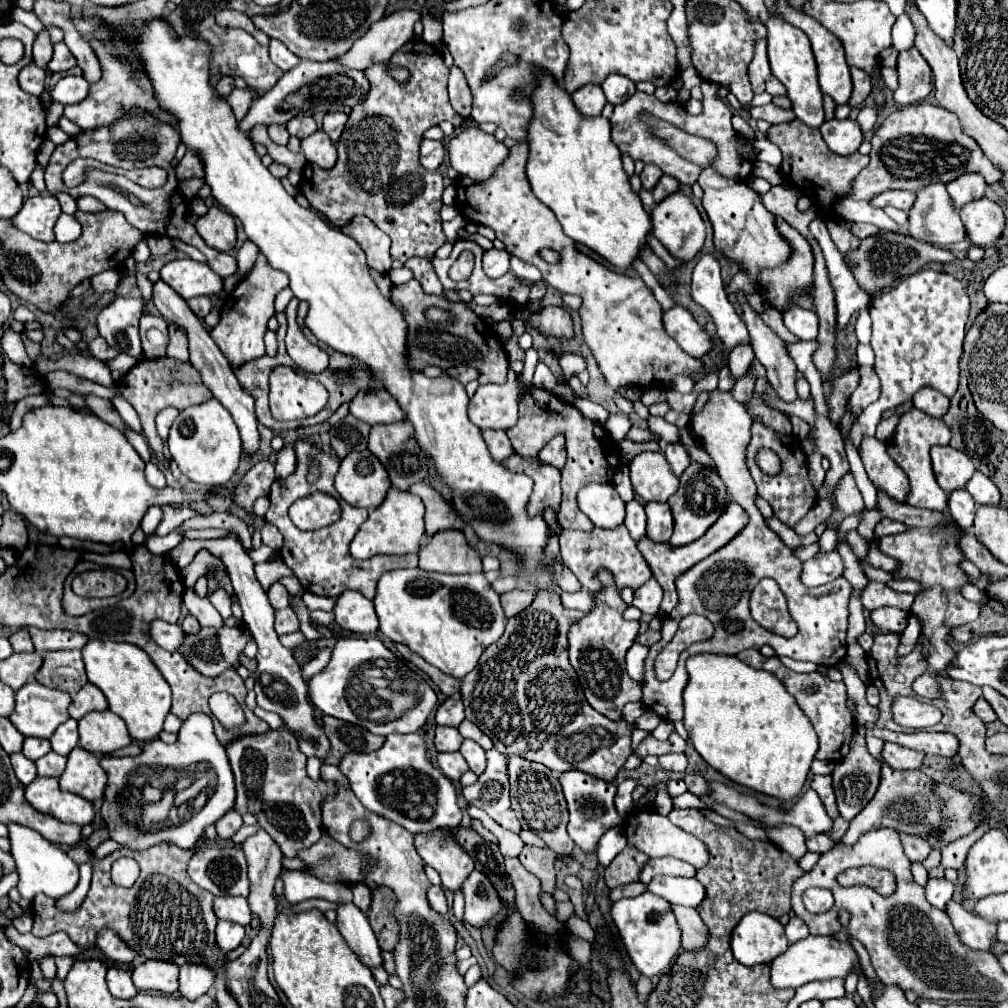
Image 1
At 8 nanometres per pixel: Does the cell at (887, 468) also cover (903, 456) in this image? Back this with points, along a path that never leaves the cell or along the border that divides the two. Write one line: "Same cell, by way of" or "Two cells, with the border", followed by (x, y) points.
Two cells, with the border (887, 445), (888, 454), (904, 470), (909, 478), (910, 493), (906, 504)

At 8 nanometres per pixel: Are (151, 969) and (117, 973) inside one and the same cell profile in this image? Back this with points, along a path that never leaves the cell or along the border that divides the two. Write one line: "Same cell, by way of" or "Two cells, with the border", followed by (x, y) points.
Two cells, with the border (132, 966), (132, 980), (134, 981), (134, 984), (136, 985), (136, 988), (139, 991)

